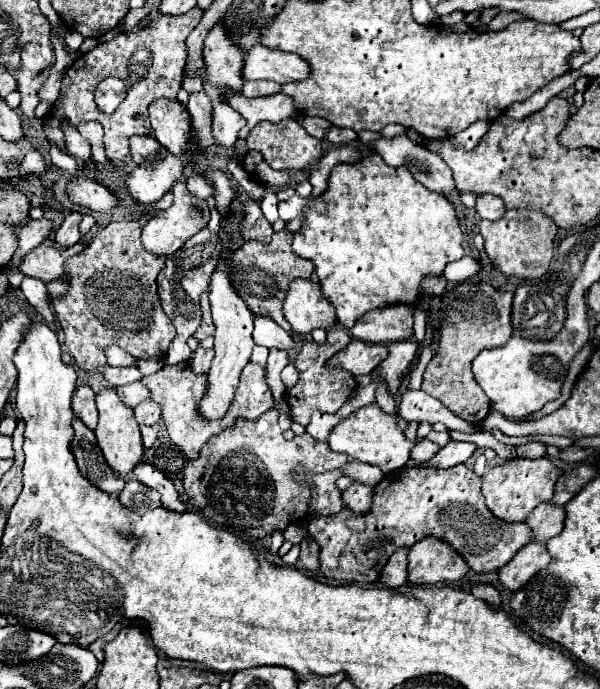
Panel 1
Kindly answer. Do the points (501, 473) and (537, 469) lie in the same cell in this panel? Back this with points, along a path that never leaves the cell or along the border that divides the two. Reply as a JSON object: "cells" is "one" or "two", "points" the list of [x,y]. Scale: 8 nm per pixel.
{"cells":"one","points":[[505,470]]}

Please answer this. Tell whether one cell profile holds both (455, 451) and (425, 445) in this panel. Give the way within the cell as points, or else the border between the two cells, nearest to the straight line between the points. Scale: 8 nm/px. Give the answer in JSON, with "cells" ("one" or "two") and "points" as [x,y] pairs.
{"cells":"two","points":[[410,458],[417,460],[417,463],[423,463],[423,461],[432,459],[432,456],[435,456],[436,452],[441,448]]}

